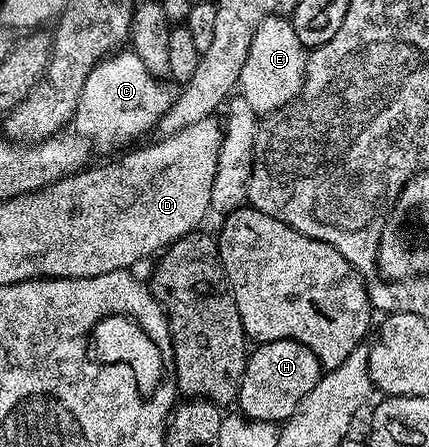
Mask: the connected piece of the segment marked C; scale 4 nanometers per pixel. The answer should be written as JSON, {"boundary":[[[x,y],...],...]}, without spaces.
{"boundary":[[[128,48],[121,49],[119,52],[105,58],[103,62],[99,62],[90,72],[90,76],[86,78],[86,84],[76,109],[75,133],[83,138],[85,143],[92,145],[93,142],[100,150],[116,150],[119,146],[126,145],[131,138],[142,137],[151,126],[153,129],[157,125],[160,117],[172,105],[173,95],[168,94],[168,90],[164,85],[165,83],[161,79],[154,77],[148,71],[146,64],[142,64],[142,60],[138,60],[136,53]]]}

